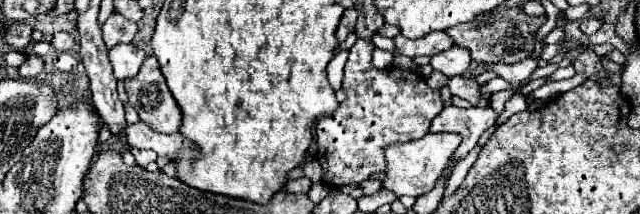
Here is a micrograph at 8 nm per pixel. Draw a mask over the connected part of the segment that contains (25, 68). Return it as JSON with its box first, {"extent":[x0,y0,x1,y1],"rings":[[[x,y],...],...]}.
{"extent":[18,53,44,79],"rings":[[[30,53],[28,61],[24,65],[20,65],[18,69],[20,69],[20,77],[22,79],[32,79],[32,77],[36,77],[44,69],[44,63],[42,63],[42,59],[38,55]]]}

